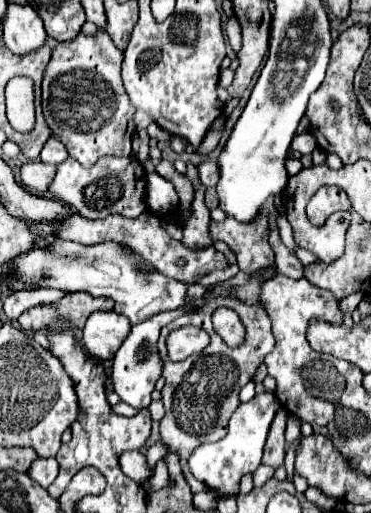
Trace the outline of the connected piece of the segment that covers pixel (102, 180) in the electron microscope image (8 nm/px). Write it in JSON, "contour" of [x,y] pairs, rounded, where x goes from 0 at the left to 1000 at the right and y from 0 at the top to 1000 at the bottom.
{"contour":[[[272,304],[245,327],[224,327],[202,308],[181,308],[154,324],[148,347],[132,363],[132,374],[191,402],[229,425],[267,429],[294,417],[332,417],[342,425],[369,425],[396,409],[391,402],[391,331],[358,308],[315,308],[315,304]]]}

